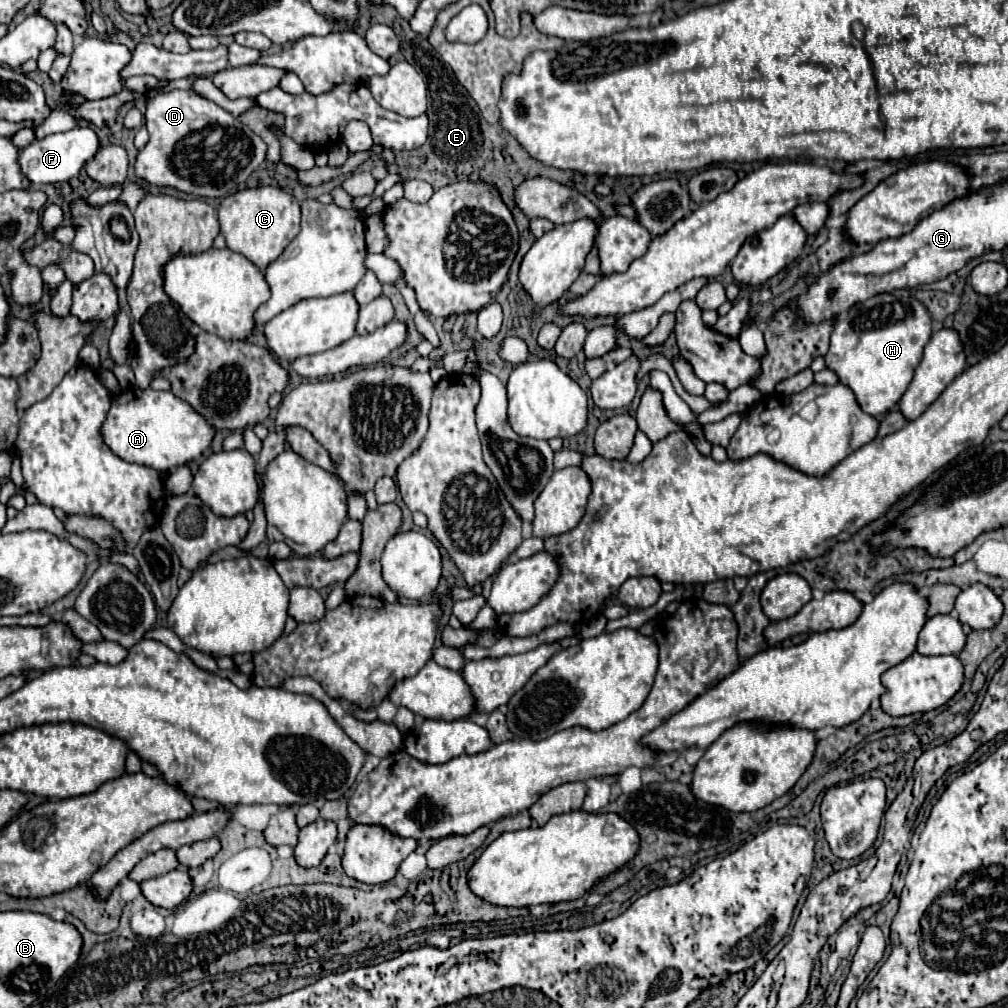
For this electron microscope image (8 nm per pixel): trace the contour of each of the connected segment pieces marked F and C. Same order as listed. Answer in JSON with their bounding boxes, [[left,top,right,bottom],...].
[[20,127,100,183],[218,187,300,269]]

